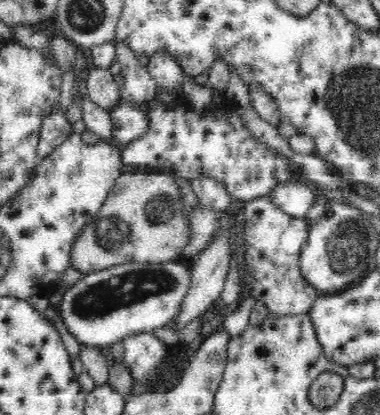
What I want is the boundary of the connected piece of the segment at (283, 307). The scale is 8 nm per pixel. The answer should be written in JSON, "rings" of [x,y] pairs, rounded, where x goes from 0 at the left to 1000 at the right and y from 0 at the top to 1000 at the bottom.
{"rings":[[[705,470],[642,492],[642,530],[645,655],[666,670],[655,713],[692,728],[708,757],[721,761],[811,754],[839,713],[800,675],[789,646],[792,598],[811,581],[811,533],[753,516]]]}

